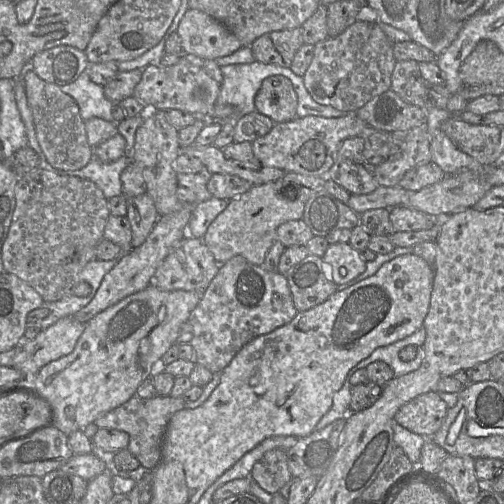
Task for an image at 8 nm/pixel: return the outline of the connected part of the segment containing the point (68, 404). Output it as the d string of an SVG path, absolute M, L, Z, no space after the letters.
M150 284L93 317L78 339L74 350L41 368L31 386L45 400L51 412L50 426L67 436L83 430L103 413L111 411L137 395L139 384L152 376L152 367L168 349L177 343L181 325L187 322L191 311L201 300L198 291L163 291Z

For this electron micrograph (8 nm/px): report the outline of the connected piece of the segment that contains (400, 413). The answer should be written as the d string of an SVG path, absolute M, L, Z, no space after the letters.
M437 392L421 394L396 412L394 419L402 427L425 438L432 438L441 428L448 407Z

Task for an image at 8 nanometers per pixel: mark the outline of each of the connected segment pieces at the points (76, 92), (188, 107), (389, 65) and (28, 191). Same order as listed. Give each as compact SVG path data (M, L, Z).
M87 68L76 81L61 86L61 90L76 101L84 121L101 118L108 122L115 122L113 103L105 96L104 86L91 80Z
M183 53L180 61L174 65L151 63L142 71L142 78L136 85L133 96L148 110L177 109L202 117L206 121L212 120L212 110L223 83L221 67L216 60Z
M357 20L336 37L328 37L314 45L314 56L305 75L304 84L315 102L340 111L356 112L373 97L391 89L391 76L396 64L393 42L375 22Z
M40 167L16 178L14 185L15 210L8 235L2 246L5 272L16 275L28 283L42 298L49 302L68 296L89 295L91 286L81 279L83 267L73 262L73 255L85 246L96 247L104 239L104 229L109 218L107 198L92 181L69 175L59 175Z

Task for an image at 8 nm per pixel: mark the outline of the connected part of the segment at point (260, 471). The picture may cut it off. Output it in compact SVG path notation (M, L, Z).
M272 449L257 461L249 477L262 489L275 494L293 478L288 466L287 451Z

